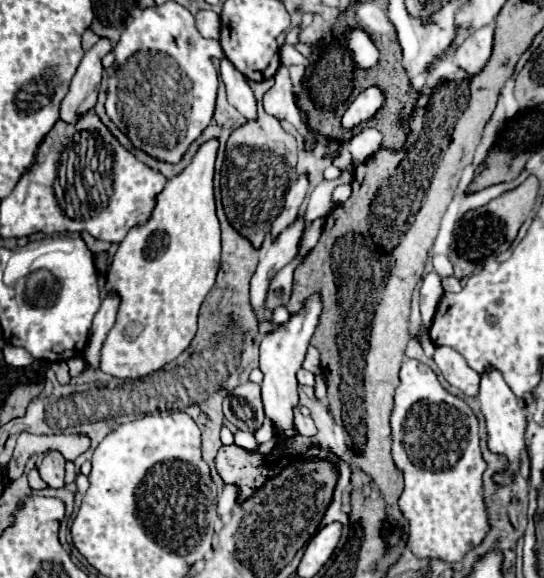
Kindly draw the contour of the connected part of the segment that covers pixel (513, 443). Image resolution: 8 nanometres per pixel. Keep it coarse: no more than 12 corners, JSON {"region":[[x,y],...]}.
{"region":[[496,367],[482,373],[478,399],[490,451],[518,469],[526,413]]}

